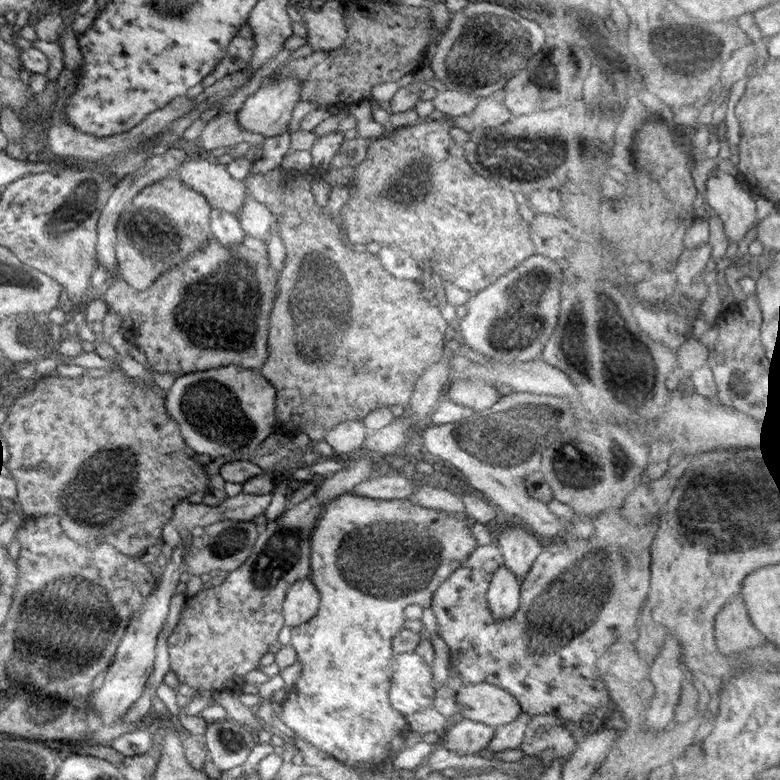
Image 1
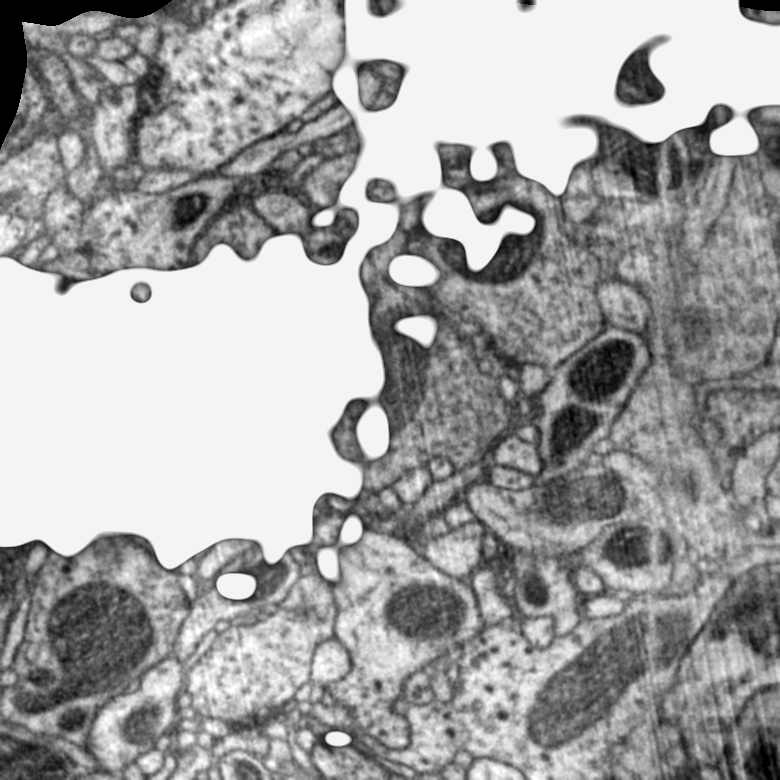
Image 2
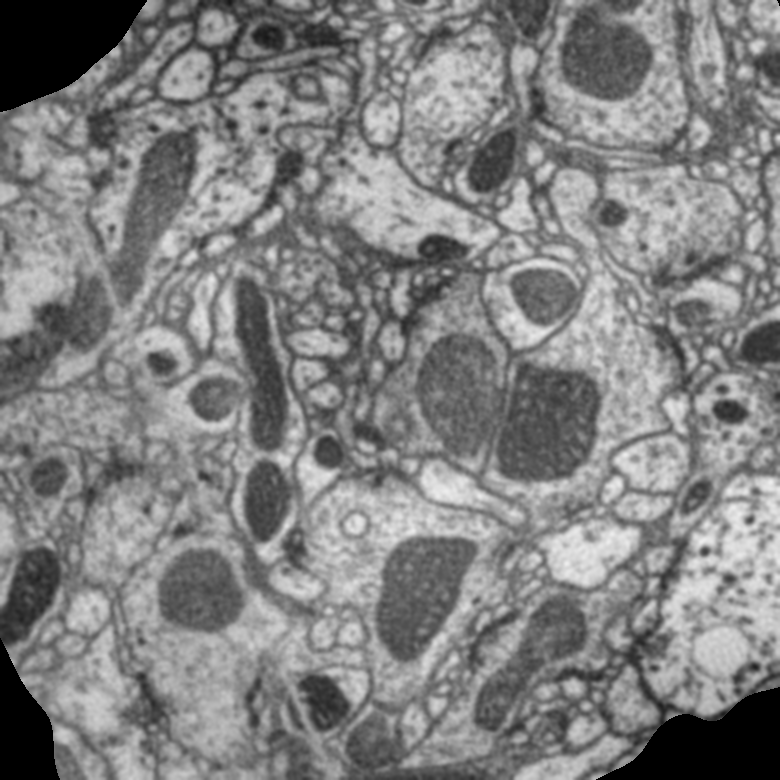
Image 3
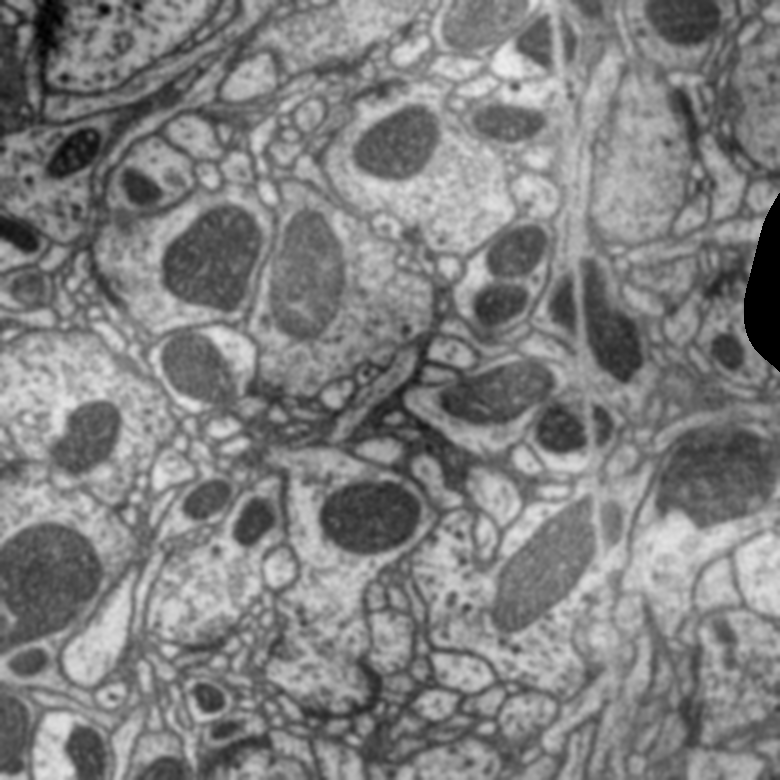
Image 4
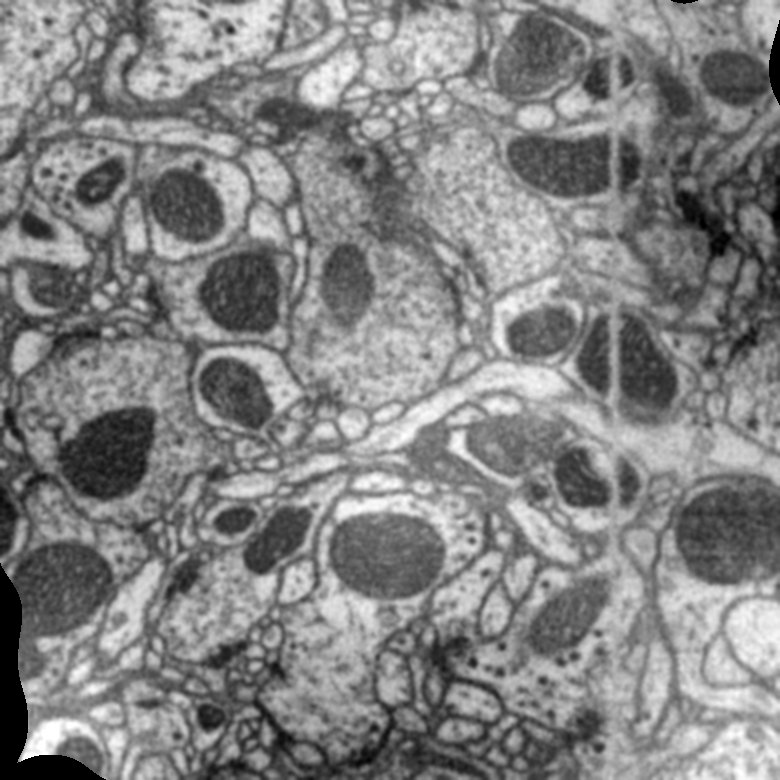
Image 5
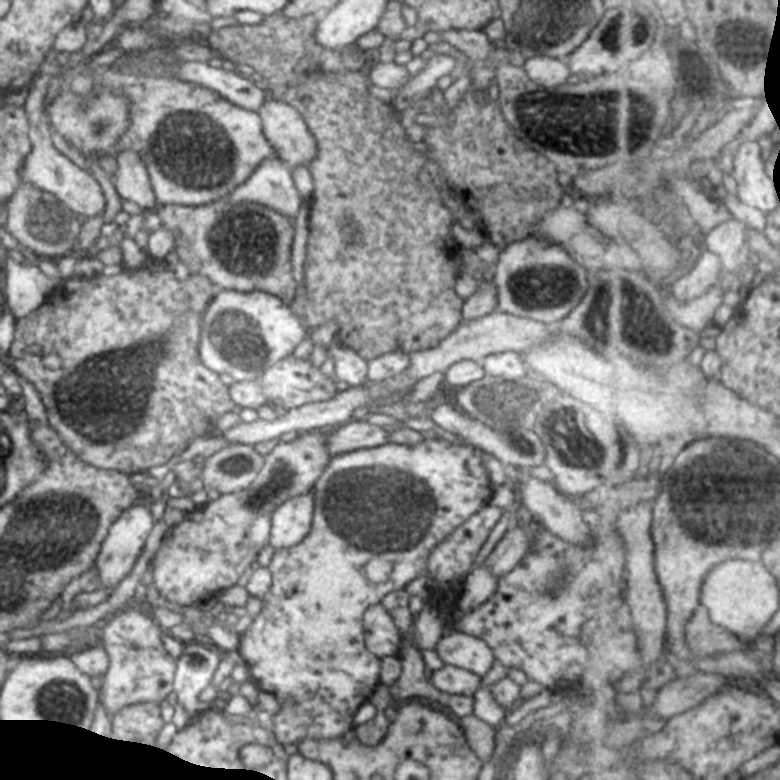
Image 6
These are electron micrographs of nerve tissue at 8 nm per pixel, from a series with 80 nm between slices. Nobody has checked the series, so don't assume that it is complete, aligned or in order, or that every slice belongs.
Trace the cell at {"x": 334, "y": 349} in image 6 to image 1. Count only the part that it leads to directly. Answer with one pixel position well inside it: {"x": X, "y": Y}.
{"x": 348, "y": 436}

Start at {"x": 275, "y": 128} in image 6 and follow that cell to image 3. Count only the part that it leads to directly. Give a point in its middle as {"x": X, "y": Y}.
{"x": 633, "y": 506}

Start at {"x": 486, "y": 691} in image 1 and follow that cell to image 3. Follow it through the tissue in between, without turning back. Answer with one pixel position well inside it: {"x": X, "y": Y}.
{"x": 188, "y": 77}

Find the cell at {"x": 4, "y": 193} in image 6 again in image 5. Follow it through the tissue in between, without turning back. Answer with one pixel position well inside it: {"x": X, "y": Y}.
{"x": 4, "y": 188}

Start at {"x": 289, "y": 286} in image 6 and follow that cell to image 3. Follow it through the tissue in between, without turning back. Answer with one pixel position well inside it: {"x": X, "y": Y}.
{"x": 598, "y": 379}

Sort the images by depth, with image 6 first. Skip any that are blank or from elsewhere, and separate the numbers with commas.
6, 5, 1, 4, 2, 3

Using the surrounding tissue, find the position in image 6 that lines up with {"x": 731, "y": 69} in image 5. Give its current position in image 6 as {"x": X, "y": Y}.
{"x": 743, "y": 35}

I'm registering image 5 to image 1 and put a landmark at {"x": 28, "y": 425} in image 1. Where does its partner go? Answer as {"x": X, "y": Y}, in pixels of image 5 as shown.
{"x": 43, "y": 381}

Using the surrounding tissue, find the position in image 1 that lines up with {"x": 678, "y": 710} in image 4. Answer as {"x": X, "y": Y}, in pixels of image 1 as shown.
{"x": 701, "y": 743}

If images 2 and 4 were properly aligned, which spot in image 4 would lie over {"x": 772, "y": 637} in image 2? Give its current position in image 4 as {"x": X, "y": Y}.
{"x": 717, "y": 502}

